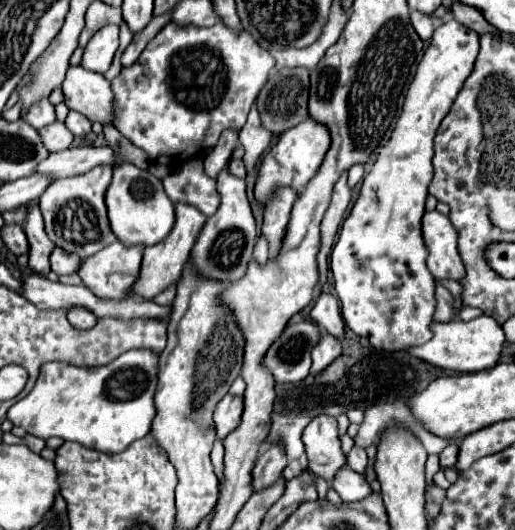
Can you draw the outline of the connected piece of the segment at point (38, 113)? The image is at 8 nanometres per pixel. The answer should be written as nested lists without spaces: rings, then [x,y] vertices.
[[[49,99],[41,101],[41,105],[33,105],[33,109],[29,109],[29,117],[25,119],[29,125],[33,125],[35,129],[41,129],[43,125],[55,123],[55,107],[49,103]]]

